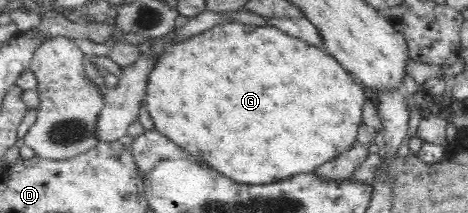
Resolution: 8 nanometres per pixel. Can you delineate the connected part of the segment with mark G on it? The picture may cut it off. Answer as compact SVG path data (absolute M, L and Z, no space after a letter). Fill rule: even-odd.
M223 22L215 25L212 29L164 48L149 72L143 101L146 102L147 110L154 121L154 128L167 136L173 143L181 145L189 153L199 153L211 167L219 169L219 172L231 177L236 182L259 185L277 183L294 175L311 174L320 165L330 162L344 151L349 151L351 145L358 141L359 125L364 123L363 107L366 106L368 99L365 97L363 88L364 86L355 79L355 76L332 55L325 52L322 47L310 45L302 39L283 33L276 27Z

